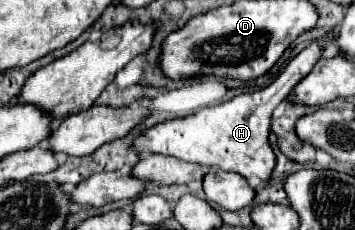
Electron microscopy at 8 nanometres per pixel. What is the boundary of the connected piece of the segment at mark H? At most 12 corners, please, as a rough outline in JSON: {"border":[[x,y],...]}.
{"border":[[336,29],[254,93],[142,129],[150,151],[270,179],[272,111]]}

